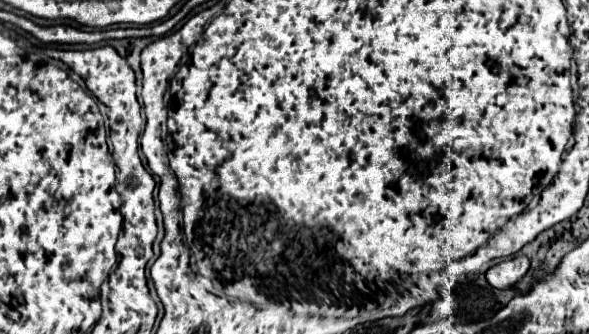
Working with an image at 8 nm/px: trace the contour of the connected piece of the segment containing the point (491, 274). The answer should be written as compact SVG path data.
M514 257L514 259L502 261L494 267L490 267L486 271L486 279L496 289L510 289L516 281L520 281L524 277L528 267L530 267L530 261L526 257Z

